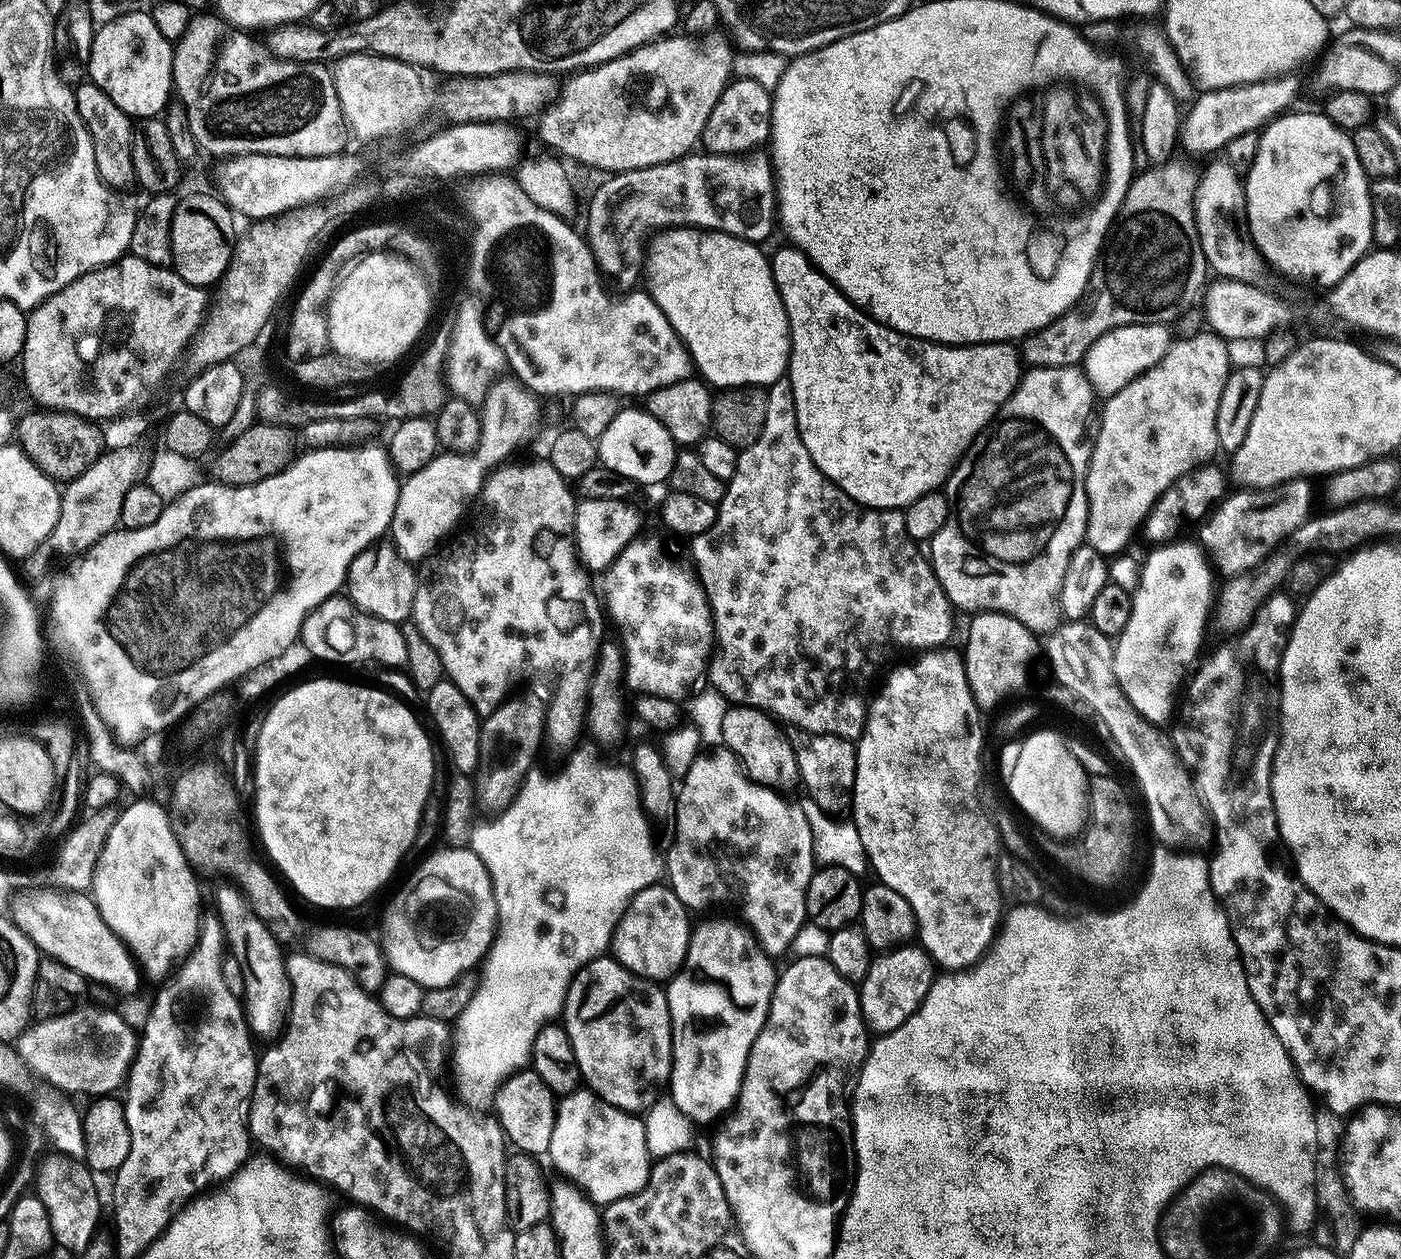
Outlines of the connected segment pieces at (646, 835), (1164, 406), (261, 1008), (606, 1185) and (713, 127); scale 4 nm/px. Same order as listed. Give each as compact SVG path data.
M573 747L568 761L557 770L553 776L547 776L544 772L533 770L524 778L524 783L516 792L513 800L506 807L501 808L485 824L477 823L472 830L470 847L478 858L482 858L482 866L492 879L494 886L494 900L496 902L496 937L492 940L490 950L484 956L478 968L478 983L476 993L470 998L466 1010L454 1021L454 1031L450 1036L450 1068L456 1071L460 1079L459 1099L465 1105L477 1106L483 1102L491 1101L495 1091L502 1081L508 1076L513 1076L521 1068L529 1067L532 1059L532 1047L534 1038L538 1036L538 1030L553 1023L563 1013L564 999L568 993L568 987L572 985L572 979L592 960L605 955L609 951L612 935L622 918L622 914L628 909L628 904L634 898L638 890L646 890L646 886L661 883L666 872L666 864L662 859L662 852L656 849L652 841L654 825L644 812L644 806L640 802L640 781L636 779L636 773L631 767L620 764L607 764L600 760L595 752L597 749Z
M1203 331L1189 340L1177 339L1153 368L1134 378L1134 382L1122 386L1118 394L1103 401L1098 427L1094 432L1092 460L1084 479L1088 499L1088 525L1084 538L1088 545L1101 552L1105 558L1123 553L1127 549L1124 547L1131 542L1132 535L1141 531L1149 510L1156 505L1160 495L1195 468L1209 463L1215 457L1212 455L1220 448L1216 425L1218 398L1222 398L1222 386L1226 386L1230 371L1229 345L1224 337L1217 336L1215 332Z
M224 882L221 885L221 888L216 892L214 914L219 918L224 931L227 951L234 958L238 958L238 962L242 966L242 978L246 978L246 990L242 997L244 1018L248 1022L253 1037L260 1039L261 1036L264 1042L268 1042L283 1033L288 1019L288 1010L291 1007L292 988L288 985L288 975L284 965L286 956L285 953L280 953L283 952L281 944L274 938L274 934L270 934L270 930L266 930L262 918L258 918L258 914L252 909L252 905L248 903L244 893L231 883Z
M581 1086L575 1092L567 1092L559 1097L556 1106L554 1134L550 1137L550 1146L546 1153L552 1159L559 1175L568 1183L576 1185L593 1204L607 1206L616 1200L633 1196L648 1185L648 1175L652 1173L653 1157L648 1154L646 1130L643 1119L631 1112L610 1106L602 1097L587 1087Z
M733 79L722 90L706 126L702 144L709 152L718 152L721 156L736 156L757 151L769 143L772 134L772 92L758 86L758 82Z

